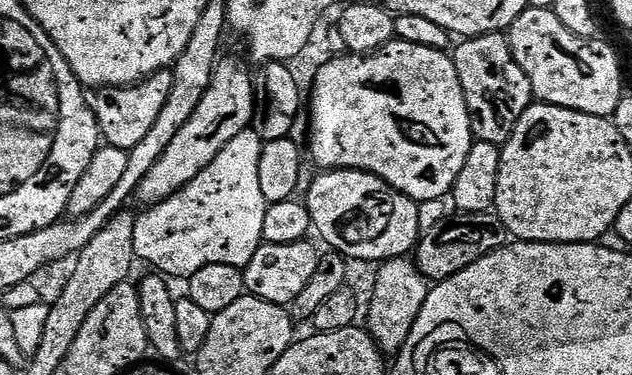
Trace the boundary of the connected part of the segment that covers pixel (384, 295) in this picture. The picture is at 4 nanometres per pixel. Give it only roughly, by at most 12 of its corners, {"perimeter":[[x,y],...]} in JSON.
{"perimeter":[[408,258],[385,260],[366,331],[400,351],[430,284]]}

